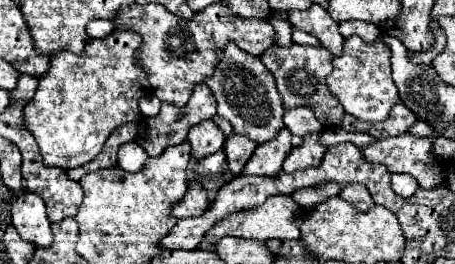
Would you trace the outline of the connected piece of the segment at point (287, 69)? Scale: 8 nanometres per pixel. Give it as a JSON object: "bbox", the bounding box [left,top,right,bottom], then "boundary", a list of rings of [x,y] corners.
{"bbox":[261,45,345,127],"boundary":[[[271,45],[263,55],[261,61],[267,65],[267,69],[273,73],[279,95],[283,99],[285,111],[295,109],[299,105],[305,105],[313,109],[315,117],[321,121],[323,127],[339,127],[341,125],[341,115],[345,109],[341,103],[333,97],[333,93],[325,85],[325,77],[331,73],[333,63],[331,63],[331,53],[325,47],[309,47],[309,45]]]}

